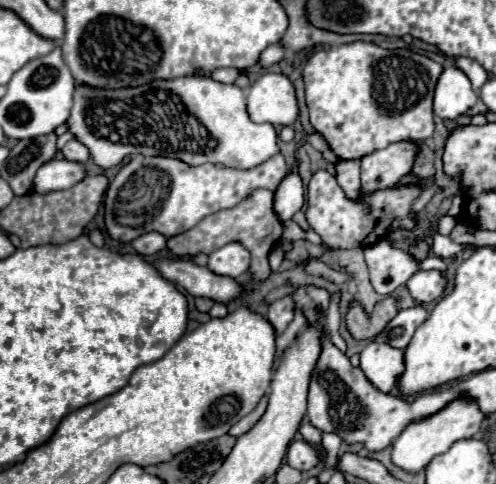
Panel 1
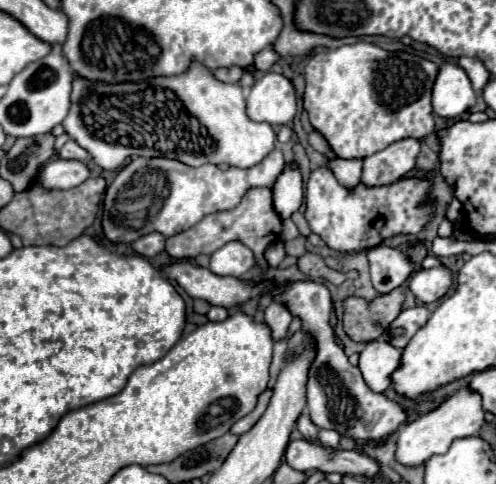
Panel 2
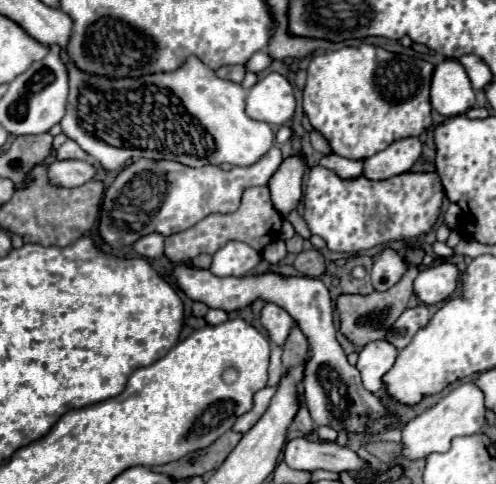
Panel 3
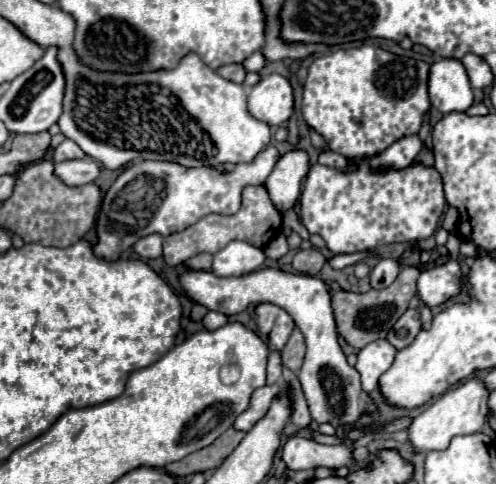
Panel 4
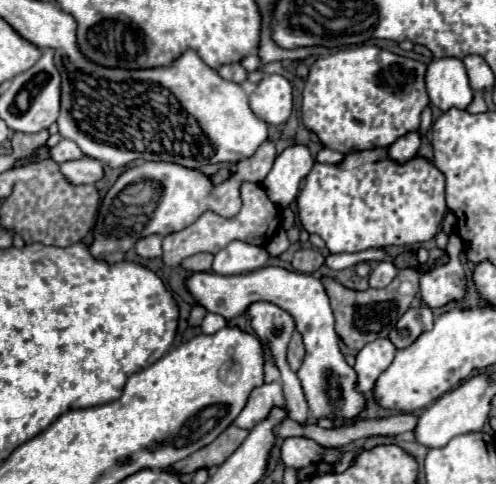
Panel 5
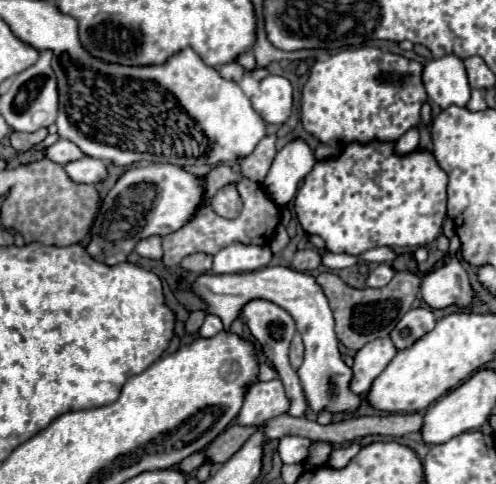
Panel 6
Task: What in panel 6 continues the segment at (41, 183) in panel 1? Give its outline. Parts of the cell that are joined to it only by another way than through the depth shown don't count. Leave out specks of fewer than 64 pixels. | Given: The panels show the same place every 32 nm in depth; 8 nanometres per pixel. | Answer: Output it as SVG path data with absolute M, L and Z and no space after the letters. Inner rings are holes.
M82 156L76 162L68 162L64 166L64 170L68 172L68 176L74 182L84 182L84 184L98 184L108 176L108 168L102 160L90 158L90 156Z

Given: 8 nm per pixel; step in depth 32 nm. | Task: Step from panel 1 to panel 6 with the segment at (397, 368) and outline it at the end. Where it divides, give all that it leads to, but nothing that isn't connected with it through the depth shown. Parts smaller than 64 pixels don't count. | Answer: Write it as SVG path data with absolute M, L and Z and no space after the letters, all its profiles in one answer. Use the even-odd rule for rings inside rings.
M390 336L378 338L368 342L364 348L360 348L354 356L354 366L352 366L352 392L356 394L366 394L374 378L388 366L388 362L396 354L396 346L392 344Z

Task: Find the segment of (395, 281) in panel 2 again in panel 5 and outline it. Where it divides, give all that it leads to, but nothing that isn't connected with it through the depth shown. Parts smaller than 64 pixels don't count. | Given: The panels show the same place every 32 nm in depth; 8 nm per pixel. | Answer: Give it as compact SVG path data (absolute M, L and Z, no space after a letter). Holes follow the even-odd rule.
M378 262L378 266L370 272L370 288L386 288L394 276L396 276L396 266L392 262Z

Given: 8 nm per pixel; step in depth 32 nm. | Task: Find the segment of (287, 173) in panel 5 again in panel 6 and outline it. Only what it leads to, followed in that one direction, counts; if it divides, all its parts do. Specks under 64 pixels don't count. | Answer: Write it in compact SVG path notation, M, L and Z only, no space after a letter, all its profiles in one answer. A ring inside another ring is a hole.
M302 138L288 142L274 158L272 168L262 182L276 206L286 206L298 188L298 182L312 170L316 158Z

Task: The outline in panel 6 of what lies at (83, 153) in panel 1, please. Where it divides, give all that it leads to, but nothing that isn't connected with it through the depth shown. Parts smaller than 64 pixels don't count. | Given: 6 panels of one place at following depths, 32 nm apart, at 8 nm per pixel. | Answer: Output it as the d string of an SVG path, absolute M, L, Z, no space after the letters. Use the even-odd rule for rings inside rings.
M60 138L56 144L48 146L44 150L44 156L56 164L68 164L68 162L74 162L74 160L80 160L84 154L80 152L80 148L76 144L72 144L70 140L64 140Z

